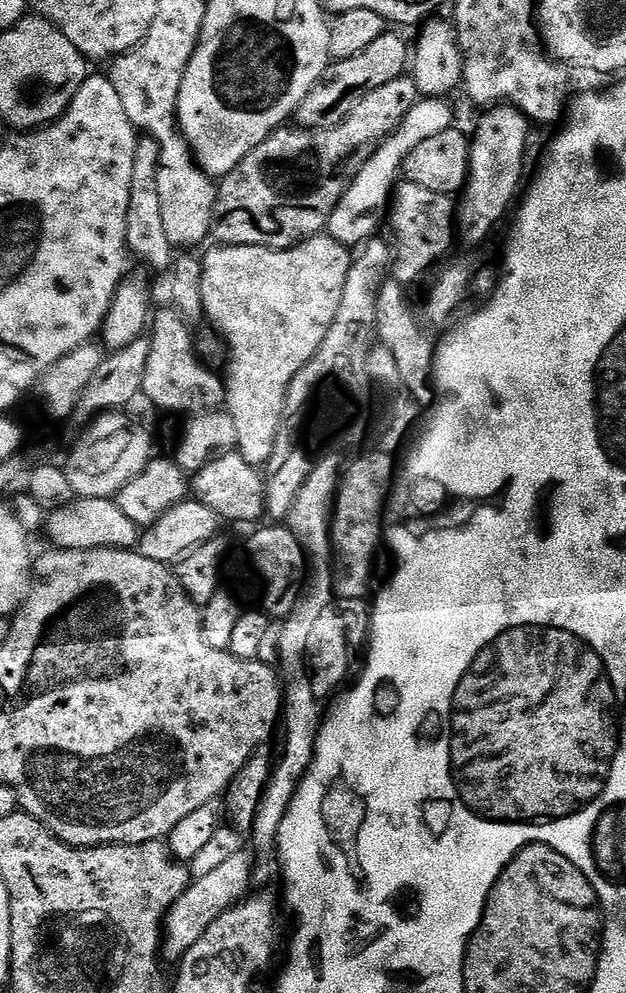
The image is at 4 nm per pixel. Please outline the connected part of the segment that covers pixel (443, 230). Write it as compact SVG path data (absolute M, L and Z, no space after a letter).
M409 180L397 183L390 201L391 279L402 285L411 286L415 280L422 279L451 250L452 243L455 245L458 240L456 206L457 201L446 194L425 190L423 186L414 186L414 182Z

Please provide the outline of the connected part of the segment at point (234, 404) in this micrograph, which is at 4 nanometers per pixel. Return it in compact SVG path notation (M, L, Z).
M327 234L312 236L309 240L294 245L293 248L263 248L262 246L225 244L223 246L212 246L208 253L203 253L202 302L204 303L204 314L207 323L212 323L224 335L224 340L228 343L228 376L226 375L224 380L226 411L234 418L234 427L238 430L236 448L242 454L242 458L246 458L246 462L264 466L271 458L276 439L286 420L288 387L294 382L298 370L302 370L302 366L306 366L306 362L310 362L310 358L314 358L318 346L322 344L322 338L326 338L326 330L334 322L334 314L338 314L338 306L342 302L342 290L346 290L346 274L350 274L353 259L353 253L349 249Z

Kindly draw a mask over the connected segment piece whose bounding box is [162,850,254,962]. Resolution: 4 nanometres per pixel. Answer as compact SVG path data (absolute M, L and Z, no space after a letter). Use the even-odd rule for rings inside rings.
M242 850L226 858L226 862L221 862L211 874L197 876L189 883L182 898L174 902L174 906L168 911L168 917L164 919L162 956L165 961L179 962L186 950L190 950L190 946L194 946L194 942L198 942L198 938L202 938L202 934L210 930L210 922L214 922L232 905L240 903L249 891L247 888L250 888L253 859L251 851Z

